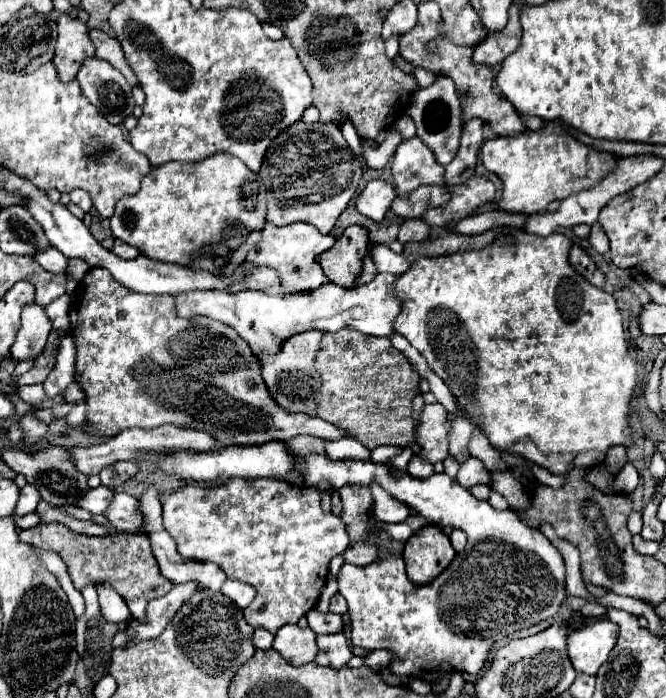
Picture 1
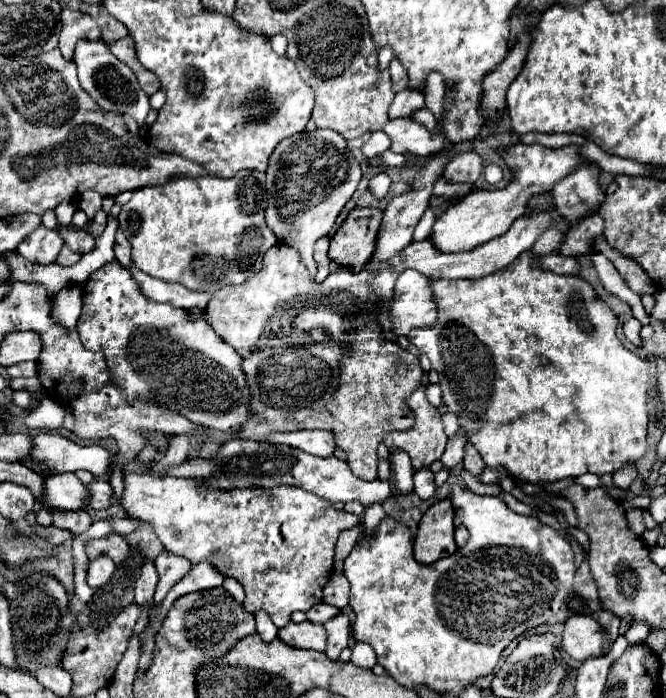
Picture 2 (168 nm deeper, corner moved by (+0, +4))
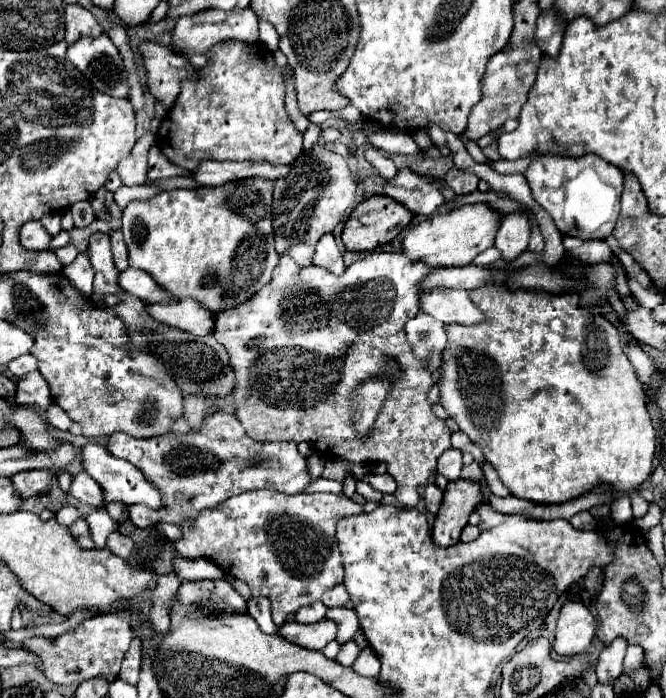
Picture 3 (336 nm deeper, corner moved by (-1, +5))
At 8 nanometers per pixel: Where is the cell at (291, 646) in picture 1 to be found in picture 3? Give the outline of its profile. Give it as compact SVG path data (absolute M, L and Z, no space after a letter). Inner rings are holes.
M321 619L319 623L303 625L303 623L283 623L279 627L279 635L295 645L301 645L305 649L321 651L329 641L337 635L337 625L329 619Z

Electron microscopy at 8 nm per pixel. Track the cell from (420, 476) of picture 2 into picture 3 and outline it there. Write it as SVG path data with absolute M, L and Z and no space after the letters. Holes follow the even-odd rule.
M429 483L425 487L425 495L423 495L423 501L425 501L425 507L429 513L437 513L439 505L441 505L441 499L443 499L443 491L435 485L435 483Z

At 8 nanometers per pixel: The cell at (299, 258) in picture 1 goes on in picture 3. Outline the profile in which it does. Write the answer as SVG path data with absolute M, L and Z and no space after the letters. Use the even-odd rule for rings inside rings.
M331 233L323 235L317 243L317 251L315 251L315 257L313 257L313 263L319 265L319 267L325 267L329 269L331 273L339 275L343 273L345 265L343 265L343 257L341 257L341 251L333 239Z

